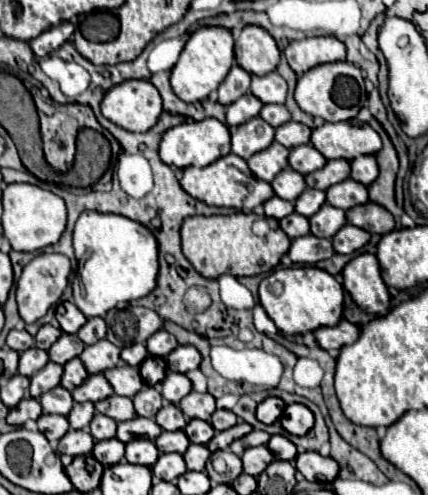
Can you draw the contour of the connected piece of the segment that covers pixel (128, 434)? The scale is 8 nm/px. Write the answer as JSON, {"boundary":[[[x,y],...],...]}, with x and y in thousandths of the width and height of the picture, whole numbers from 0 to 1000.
{"boundary":[[[318,842],[318,846],[304,846],[304,851],[280,851],[276,855],[271,887],[280,887],[285,895],[299,895],[318,883],[360,891],[374,875],[379,875],[379,867],[364,859],[364,851],[341,846],[341,842]]]}

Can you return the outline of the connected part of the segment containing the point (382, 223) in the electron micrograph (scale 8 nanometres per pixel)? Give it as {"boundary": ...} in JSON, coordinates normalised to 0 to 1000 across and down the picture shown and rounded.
{"boundary":[[[855,410],[841,418],[822,418],[818,426],[808,426],[813,451],[832,455],[860,471],[883,471],[883,475],[902,475],[921,463],[921,438],[907,434],[907,426],[897,426],[897,418],[879,418],[879,410]]]}

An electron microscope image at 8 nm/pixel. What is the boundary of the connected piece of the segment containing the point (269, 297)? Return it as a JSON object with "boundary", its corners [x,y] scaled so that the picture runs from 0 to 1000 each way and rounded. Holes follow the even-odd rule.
{"boundary":[[[682,539],[682,543],[650,543],[607,572],[607,616],[626,632],[626,640],[640,648],[640,657],[664,673],[664,677],[706,677],[720,669],[738,669],[748,661],[780,661],[799,644],[799,624],[804,624],[804,580],[757,543],[743,539]],[[640,576],[654,576],[654,588],[640,592]]]}

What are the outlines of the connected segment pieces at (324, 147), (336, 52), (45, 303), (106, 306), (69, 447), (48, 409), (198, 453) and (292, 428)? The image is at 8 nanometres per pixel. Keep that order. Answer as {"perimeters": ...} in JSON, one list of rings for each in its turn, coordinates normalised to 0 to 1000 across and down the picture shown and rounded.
{"perimeters":[[[[841,244],[757,248],[729,265],[724,285],[762,321],[822,325],[836,313],[874,313],[893,301],[888,273]]],[[[720,75],[706,83],[682,83],[668,95],[664,111],[682,143],[706,152],[743,131],[804,123],[808,95],[785,75]]],[[[93,511],[56,539],[56,547],[37,572],[37,608],[42,608],[47,640],[61,653],[79,653],[93,640],[103,640],[107,628],[117,624],[117,616],[126,616],[140,604],[140,596],[150,592],[150,584],[159,576],[164,547],[168,547],[164,527],[145,511]]],[[[196,426],[173,459],[173,507],[178,519],[196,523],[182,531],[178,568],[168,568],[173,612],[201,640],[243,640],[257,624],[285,620],[313,604],[327,604],[364,580],[369,560],[369,491],[355,467],[299,438],[266,434],[266,430],[229,430],[229,426]]],[[[164,867],[136,895],[136,915],[150,915],[150,919],[164,919],[164,923],[182,923],[182,919],[201,919],[210,915],[220,903],[220,887],[206,871],[187,867]]],[[[126,782],[121,790],[107,790],[93,802],[93,818],[103,822],[103,834],[131,834],[131,838],[159,838],[173,810],[164,790],[154,790],[150,782]]],[[[444,895],[439,911],[430,915],[430,931],[435,931],[435,943],[444,952],[481,952],[486,927],[491,927],[491,911],[486,911],[481,899]]],[[[682,814],[682,818],[668,818],[668,826],[654,842],[654,855],[682,879],[715,879],[729,867],[734,838],[720,822],[710,822],[701,814]]]]}

